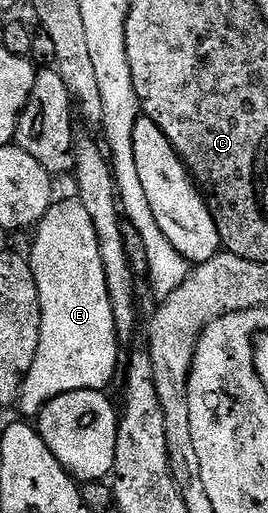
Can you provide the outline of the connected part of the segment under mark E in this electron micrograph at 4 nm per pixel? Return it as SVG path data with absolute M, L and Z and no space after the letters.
M78 197L59 201L52 201L49 212L39 221L29 253L41 296L41 340L17 403L23 416L39 415L48 400L74 390L106 391L107 373L119 362L121 343L115 335L93 220L89 220Z

